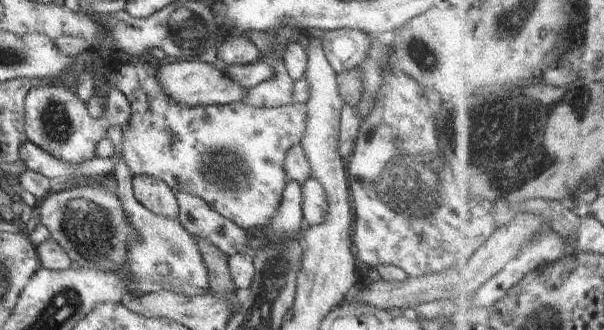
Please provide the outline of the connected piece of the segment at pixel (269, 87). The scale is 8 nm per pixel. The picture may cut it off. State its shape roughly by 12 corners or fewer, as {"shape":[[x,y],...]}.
{"shape":[[283,72],[249,88],[243,103],[293,103],[294,81]]}

